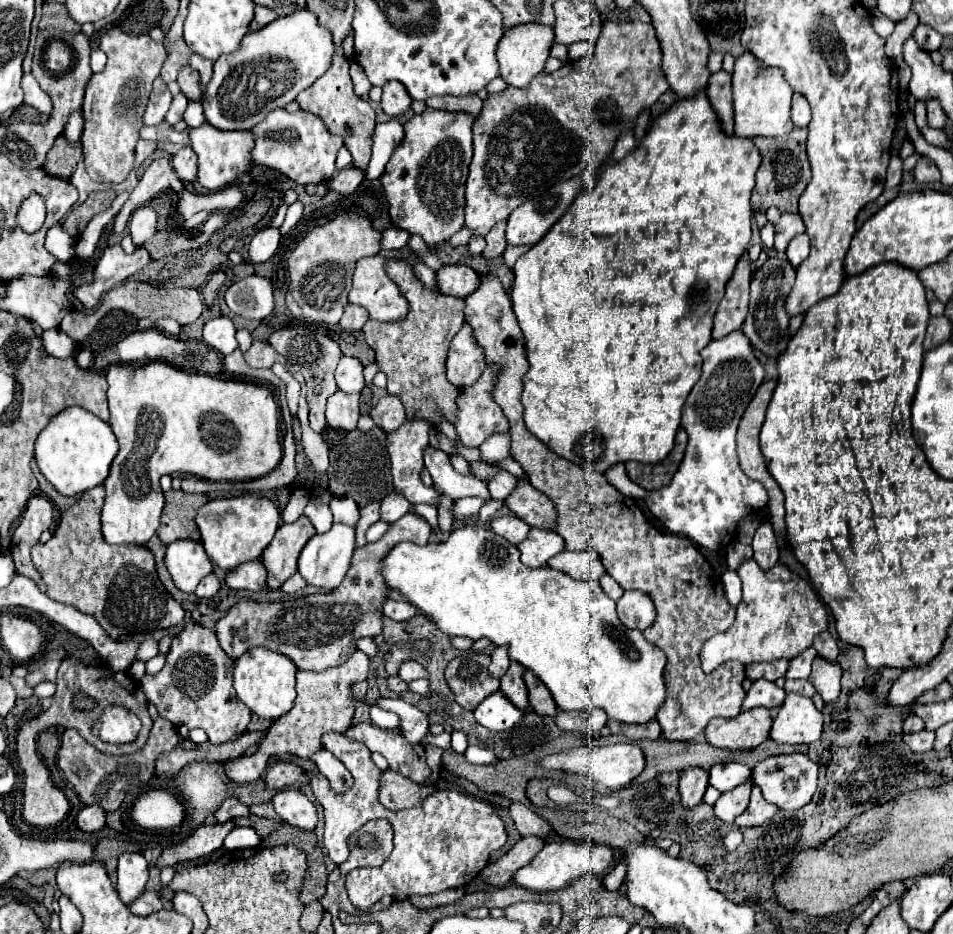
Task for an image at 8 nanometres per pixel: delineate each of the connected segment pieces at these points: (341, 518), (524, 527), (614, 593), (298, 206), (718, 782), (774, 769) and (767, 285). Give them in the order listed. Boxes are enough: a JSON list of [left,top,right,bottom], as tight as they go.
[[330,498,360,526],[490,514,532,544],[600,574,624,600],[280,202,304,234],[710,762,750,792],[752,754,818,810],[742,258,796,358]]

